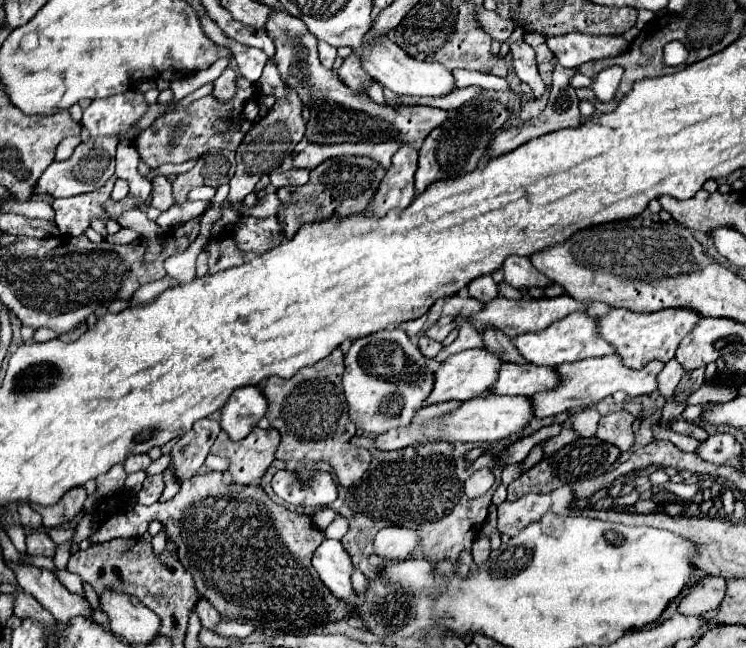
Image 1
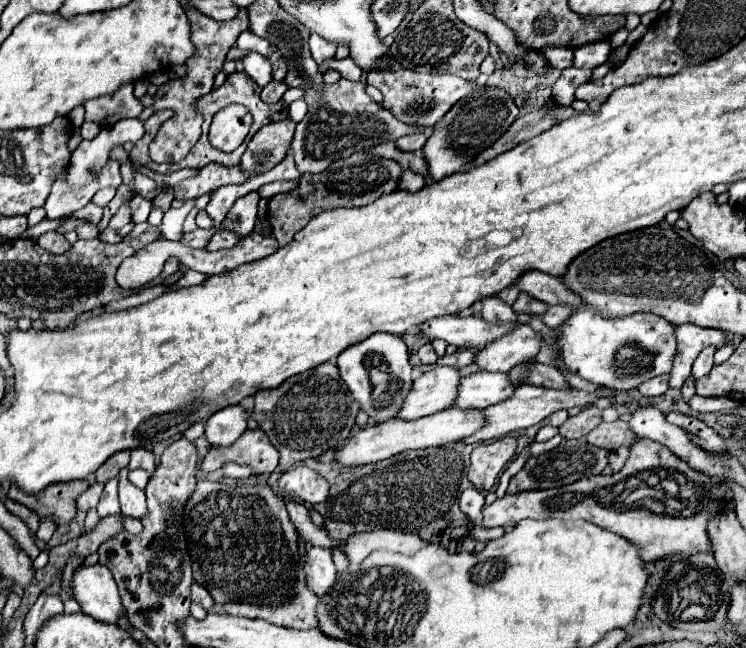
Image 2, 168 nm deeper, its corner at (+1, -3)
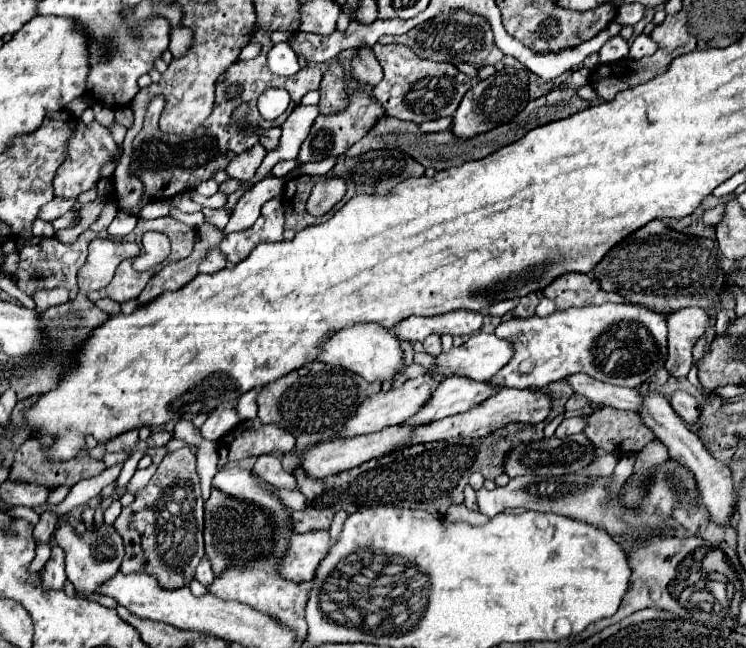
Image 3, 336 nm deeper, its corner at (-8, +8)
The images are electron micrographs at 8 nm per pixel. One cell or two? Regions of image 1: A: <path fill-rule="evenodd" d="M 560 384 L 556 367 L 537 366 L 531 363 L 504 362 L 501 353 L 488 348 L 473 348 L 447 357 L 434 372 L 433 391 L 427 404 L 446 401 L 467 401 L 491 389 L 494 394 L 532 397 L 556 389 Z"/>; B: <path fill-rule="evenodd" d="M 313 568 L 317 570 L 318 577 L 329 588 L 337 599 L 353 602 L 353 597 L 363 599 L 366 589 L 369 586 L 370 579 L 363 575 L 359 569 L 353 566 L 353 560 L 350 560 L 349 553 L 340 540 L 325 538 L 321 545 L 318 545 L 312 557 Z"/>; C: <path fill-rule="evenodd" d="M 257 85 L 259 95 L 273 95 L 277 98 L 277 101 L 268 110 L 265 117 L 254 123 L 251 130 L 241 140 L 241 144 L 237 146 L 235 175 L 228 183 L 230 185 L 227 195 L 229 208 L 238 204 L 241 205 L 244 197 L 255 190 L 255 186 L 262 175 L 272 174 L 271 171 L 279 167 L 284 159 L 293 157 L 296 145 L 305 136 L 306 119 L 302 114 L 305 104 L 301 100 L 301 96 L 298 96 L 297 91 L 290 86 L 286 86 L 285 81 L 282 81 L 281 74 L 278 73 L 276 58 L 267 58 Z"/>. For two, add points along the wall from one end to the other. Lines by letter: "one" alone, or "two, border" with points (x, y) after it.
A: two, border (503, 361), (497, 369), (497, 379), (491, 388)
B: two, border (355, 567), (350, 579), (352, 588), (359, 596)
C: one

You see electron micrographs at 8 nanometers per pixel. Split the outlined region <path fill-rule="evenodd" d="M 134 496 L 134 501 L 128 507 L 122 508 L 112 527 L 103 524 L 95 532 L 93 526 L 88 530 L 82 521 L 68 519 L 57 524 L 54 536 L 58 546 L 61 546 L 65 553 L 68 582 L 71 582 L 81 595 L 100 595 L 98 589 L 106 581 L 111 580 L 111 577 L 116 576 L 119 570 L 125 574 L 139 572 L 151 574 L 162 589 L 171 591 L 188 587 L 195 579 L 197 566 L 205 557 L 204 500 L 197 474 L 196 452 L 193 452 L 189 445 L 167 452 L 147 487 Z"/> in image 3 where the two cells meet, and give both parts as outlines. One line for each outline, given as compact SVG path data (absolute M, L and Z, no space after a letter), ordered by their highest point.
M189 445L167 452L147 487L134 496L134 501L128 507L122 508L121 514L114 522L114 529L121 536L124 546L121 573L151 574L157 579L162 589L171 591L188 587L189 583L195 579L197 566L205 557L204 500L199 474L197 474L196 452L193 452Z
M68 519L57 524L54 536L58 546L61 546L65 553L68 582L71 582L81 595L100 595L98 589L106 581L111 580L111 577L116 576L124 558L122 539L115 531L114 526L108 527L103 524L95 532L93 526L90 526L88 530L82 521Z

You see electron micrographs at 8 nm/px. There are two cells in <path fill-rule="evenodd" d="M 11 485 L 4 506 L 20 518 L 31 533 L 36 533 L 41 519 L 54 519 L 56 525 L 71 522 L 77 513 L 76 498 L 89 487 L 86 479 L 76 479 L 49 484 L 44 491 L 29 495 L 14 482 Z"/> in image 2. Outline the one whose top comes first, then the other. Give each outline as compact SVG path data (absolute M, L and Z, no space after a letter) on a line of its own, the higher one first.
M76 479L49 484L44 491L29 495L14 482L11 485L7 494L8 499L24 504L29 510L36 512L40 519L54 519L56 525L72 521L77 513L76 498L89 487L86 479Z
M7 499L4 501L4 506L8 509L8 511L14 516L17 516L28 526L28 529L31 530L31 533L36 533L37 528L40 525L40 518L38 517L36 512L29 510L27 506L20 502L15 502L12 499Z

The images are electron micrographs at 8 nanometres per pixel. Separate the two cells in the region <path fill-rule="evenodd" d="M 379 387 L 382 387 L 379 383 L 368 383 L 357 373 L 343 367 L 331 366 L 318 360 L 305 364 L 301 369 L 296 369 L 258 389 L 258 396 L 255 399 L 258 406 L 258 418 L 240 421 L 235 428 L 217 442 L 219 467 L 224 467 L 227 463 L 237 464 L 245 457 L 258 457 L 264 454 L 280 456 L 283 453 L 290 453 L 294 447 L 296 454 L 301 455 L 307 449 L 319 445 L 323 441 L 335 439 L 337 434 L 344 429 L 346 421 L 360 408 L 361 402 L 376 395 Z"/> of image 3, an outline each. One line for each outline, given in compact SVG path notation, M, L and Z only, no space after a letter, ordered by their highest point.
M312 361L258 389L255 399L258 419L291 433L296 439L295 452L301 455L323 441L337 438L346 421L360 408L361 402L376 395L379 387L382 387L379 383L368 383L357 373L343 367Z
M258 418L250 421L240 421L235 428L226 433L220 441L217 442L217 454L219 467L225 464L237 464L241 459L248 457L258 457L264 454L276 454L278 456L283 453L290 453L294 448L296 439L291 433L280 429L280 426L274 424L264 424Z

